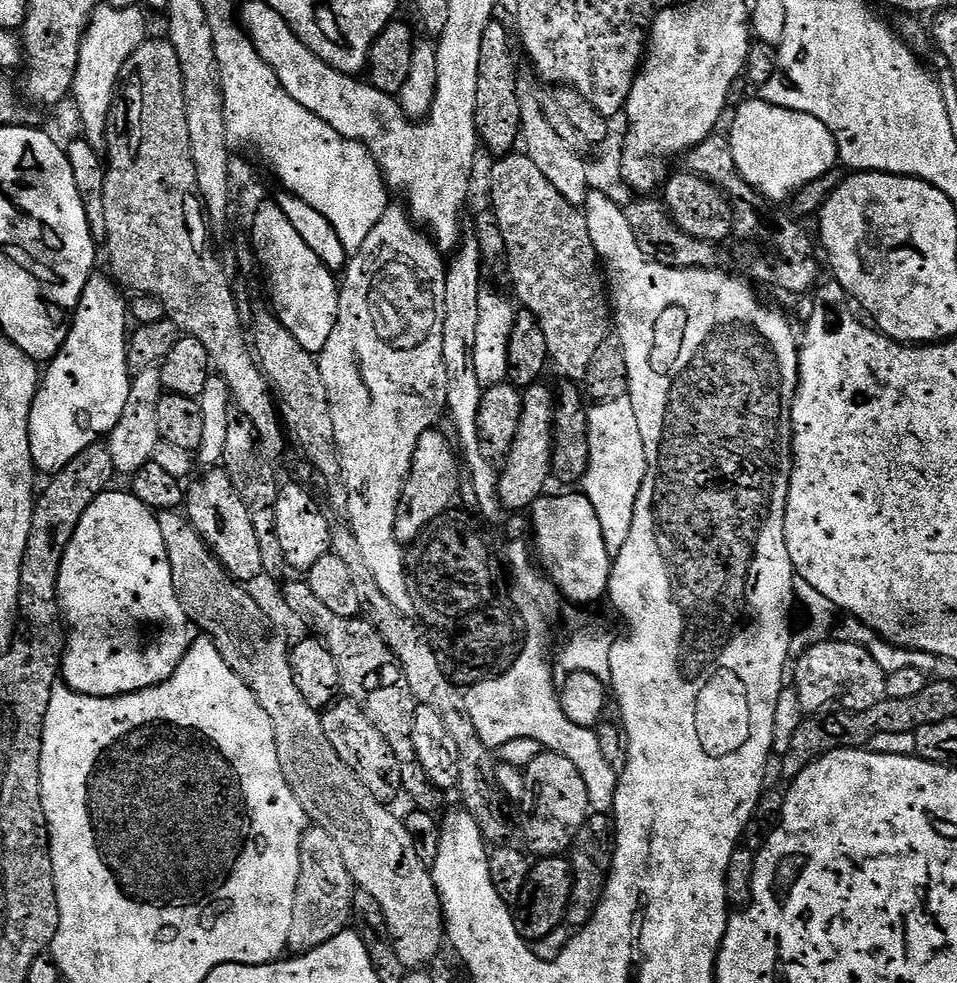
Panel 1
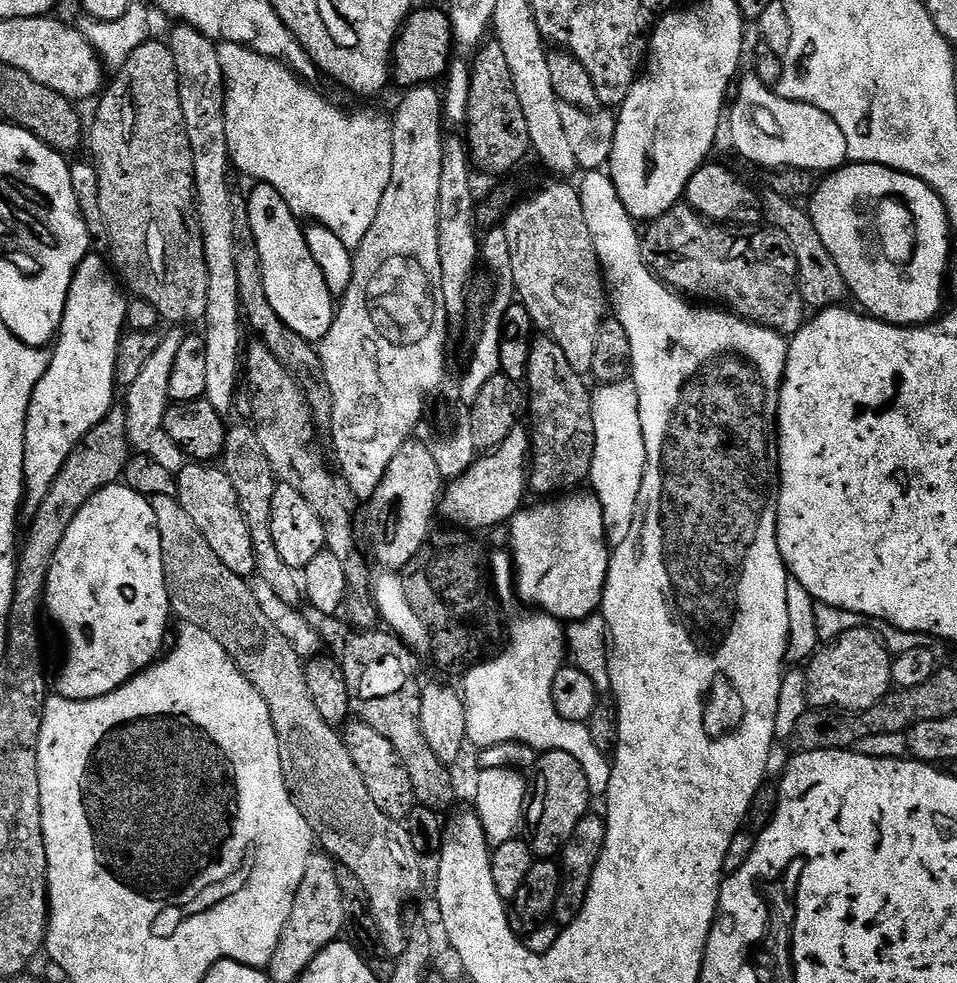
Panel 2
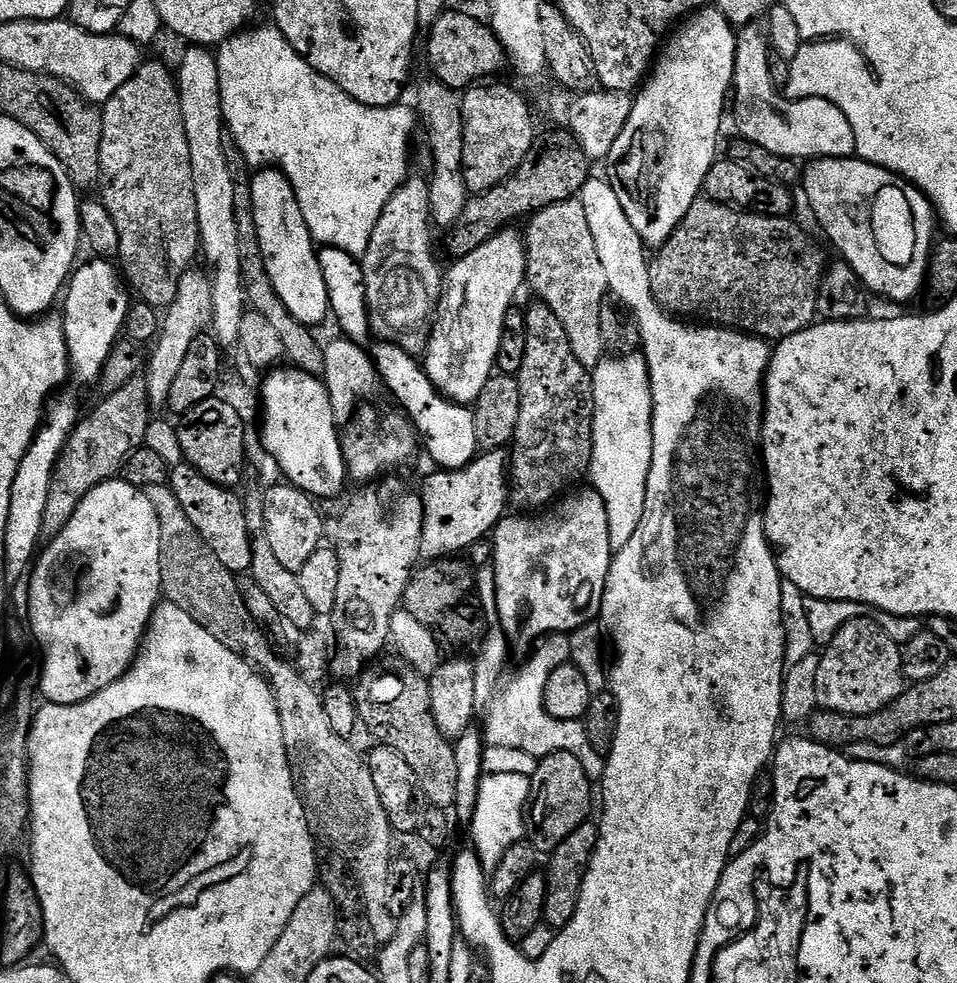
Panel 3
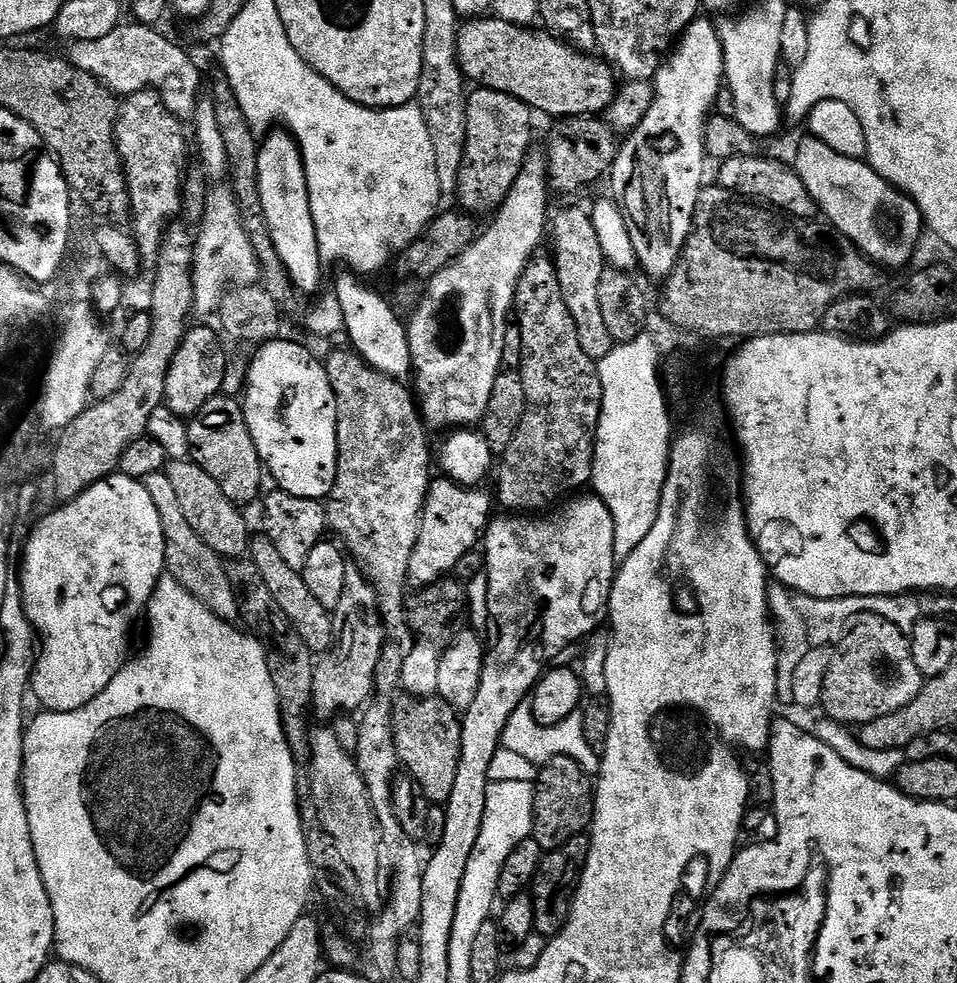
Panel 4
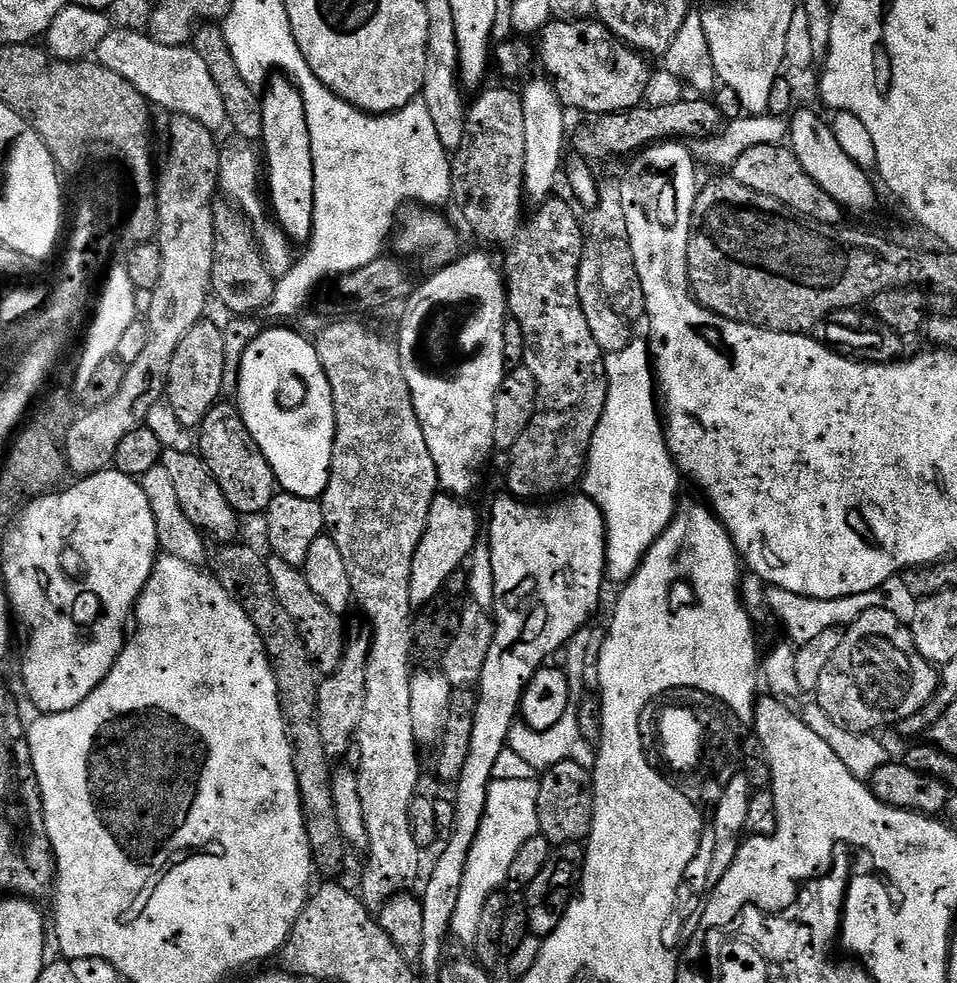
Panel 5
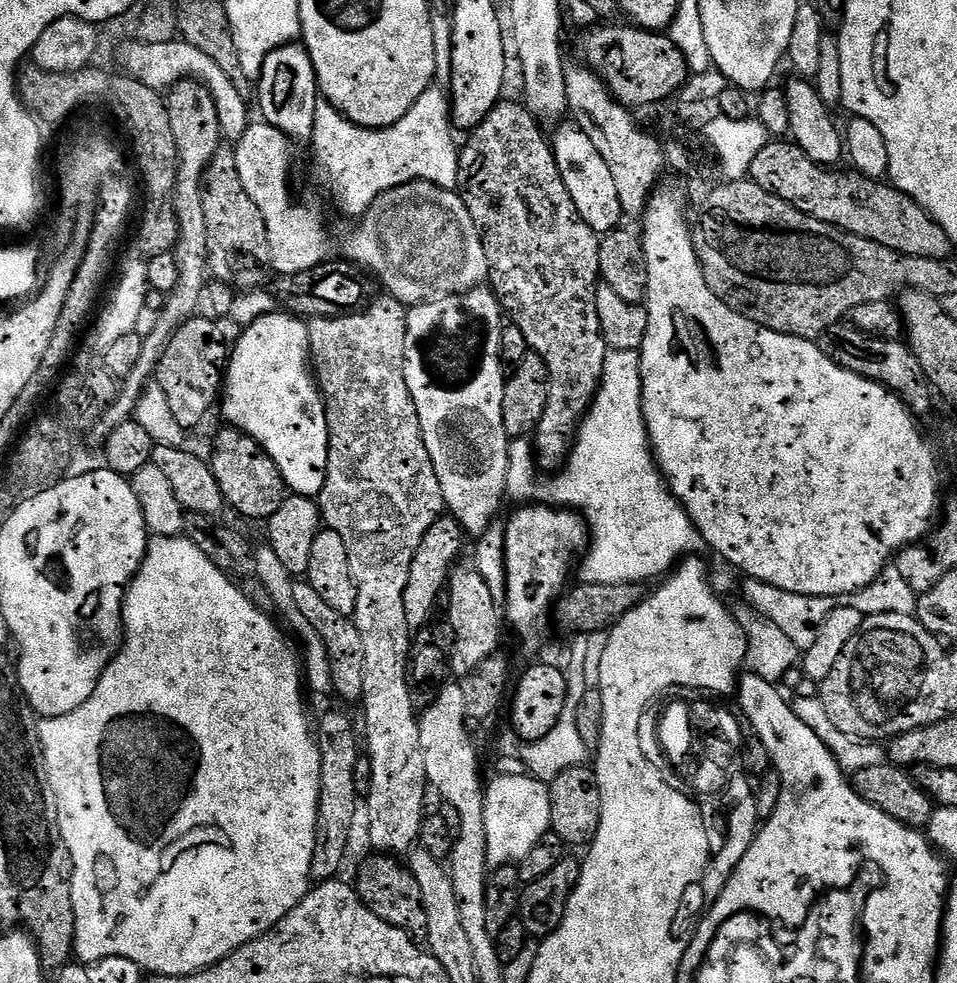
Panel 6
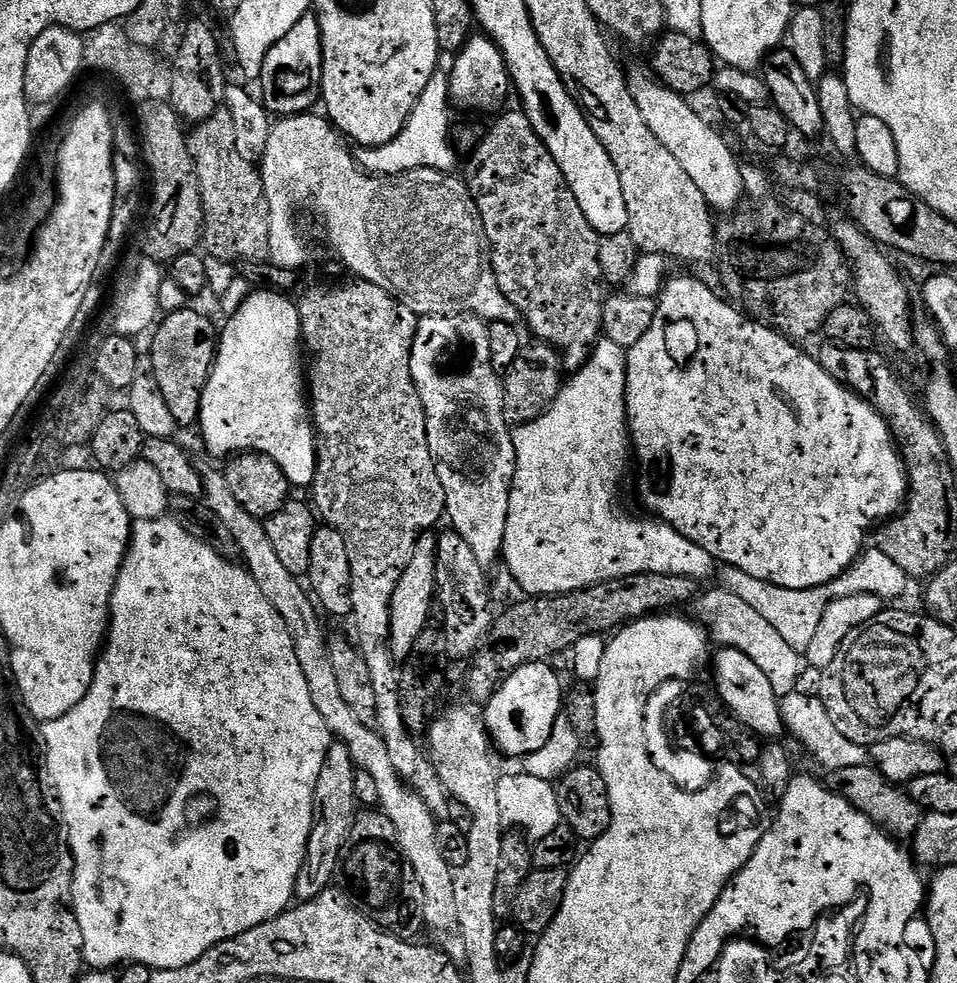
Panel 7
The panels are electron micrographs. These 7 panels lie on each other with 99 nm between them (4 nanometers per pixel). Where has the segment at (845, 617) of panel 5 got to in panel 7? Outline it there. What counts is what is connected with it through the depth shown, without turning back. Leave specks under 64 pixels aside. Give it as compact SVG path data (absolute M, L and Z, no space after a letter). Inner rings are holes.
M874 546L861 551L854 563L838 578L817 588L790 590L774 586L729 564L719 569L719 576L719 587L730 590L730 594L736 595L741 602L746 602L758 614L762 614L762 618L766 618L766 622L770 622L770 626L774 626L774 630L778 630L778 634L782 634L782 638L786 638L786 642L790 642L790 646L794 646L794 650L801 654L807 653L814 633L818 630L818 622L822 622L822 614L826 614L826 606L830 606L834 598L850 598L852 594L874 594L880 601L888 602L898 599L907 590L908 584L910 585L908 575Z

